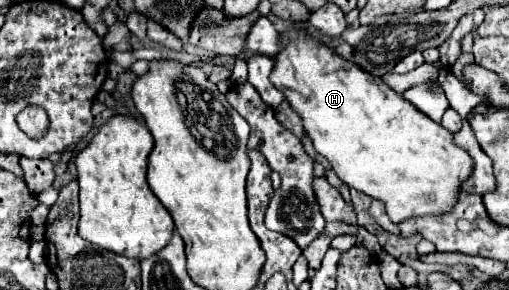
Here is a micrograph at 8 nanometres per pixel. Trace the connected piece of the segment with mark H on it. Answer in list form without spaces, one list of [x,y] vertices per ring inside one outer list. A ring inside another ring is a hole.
[[[302,29],[282,33],[280,43],[284,49],[274,59],[276,65],[270,81],[284,93],[292,109],[302,117],[314,149],[330,161],[342,183],[382,201],[392,223],[402,223],[420,215],[444,215],[454,209],[462,183],[474,171],[474,161],[468,151],[454,143],[452,133],[430,121],[424,113],[418,113],[418,109],[414,109],[408,101],[402,101],[402,95],[392,91],[382,79],[370,77],[370,73],[362,73],[362,69],[354,69],[350,61],[308,37]]]

